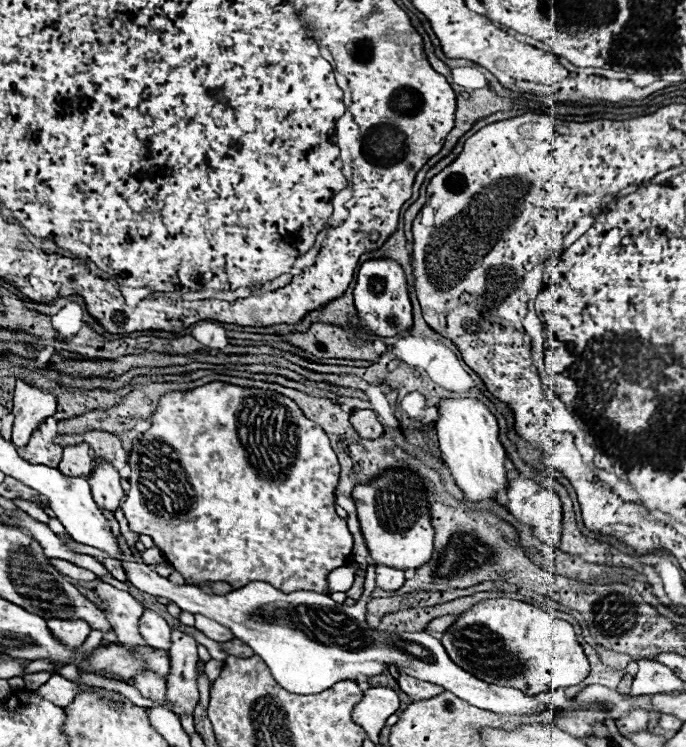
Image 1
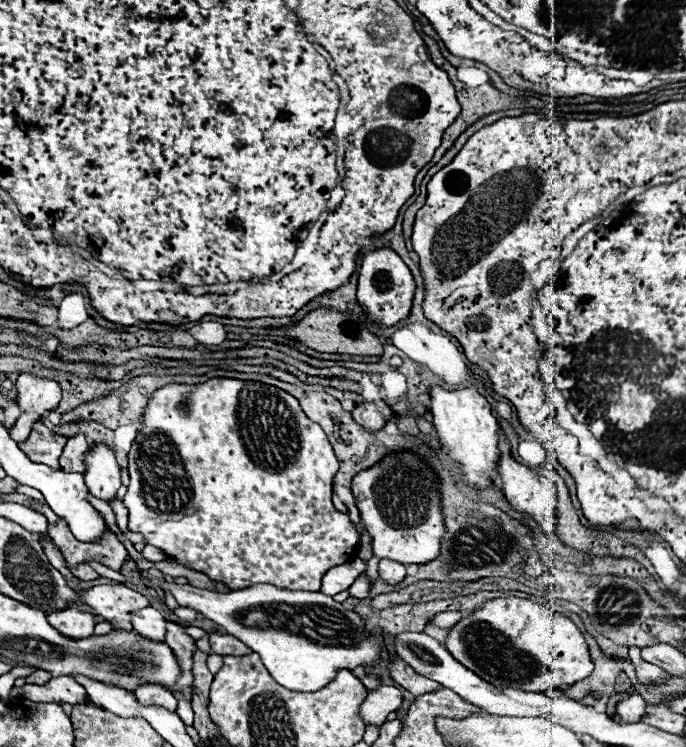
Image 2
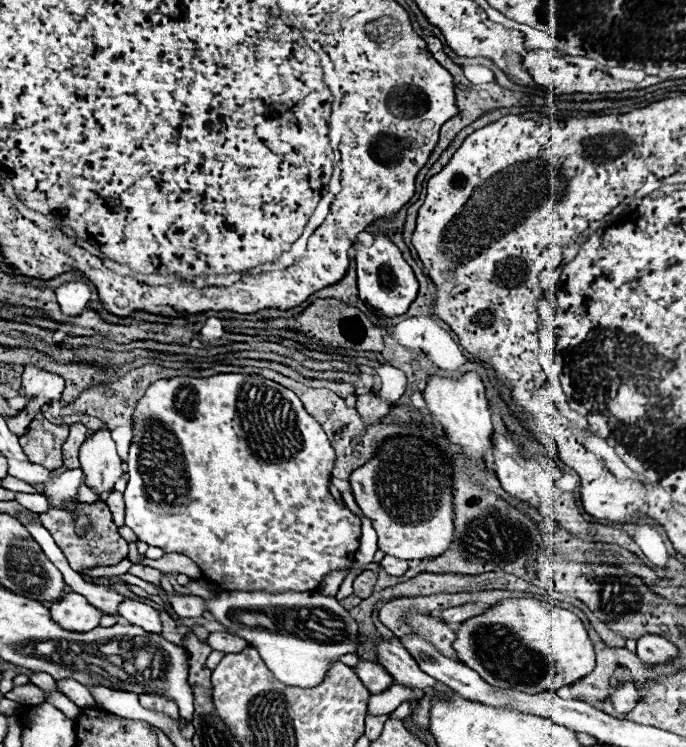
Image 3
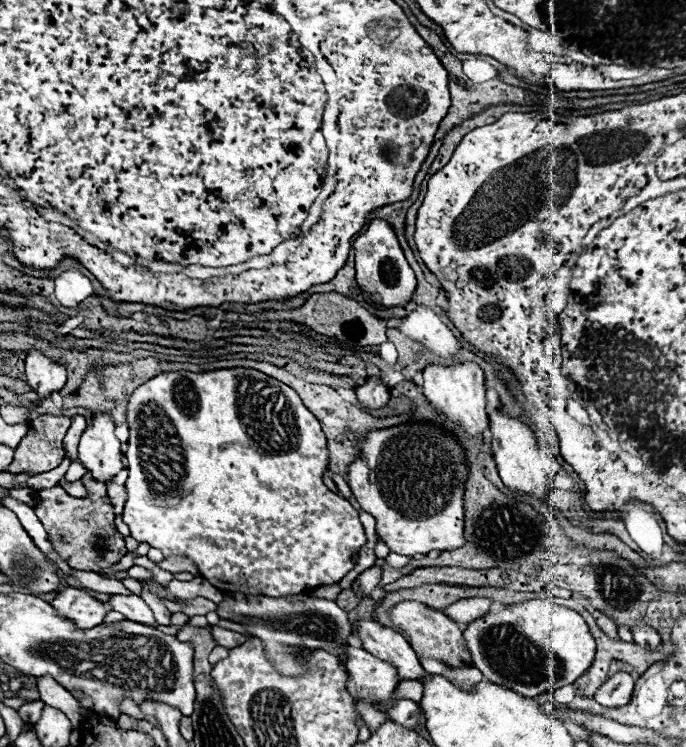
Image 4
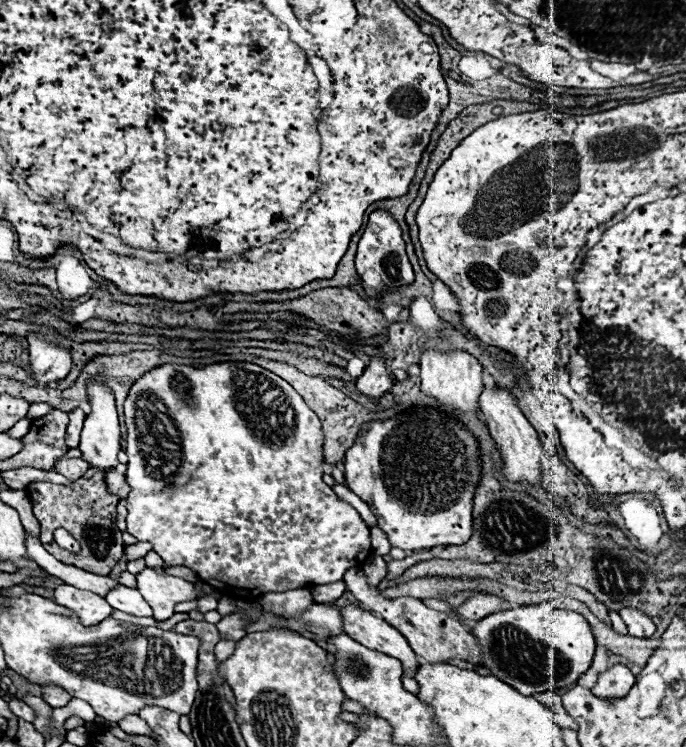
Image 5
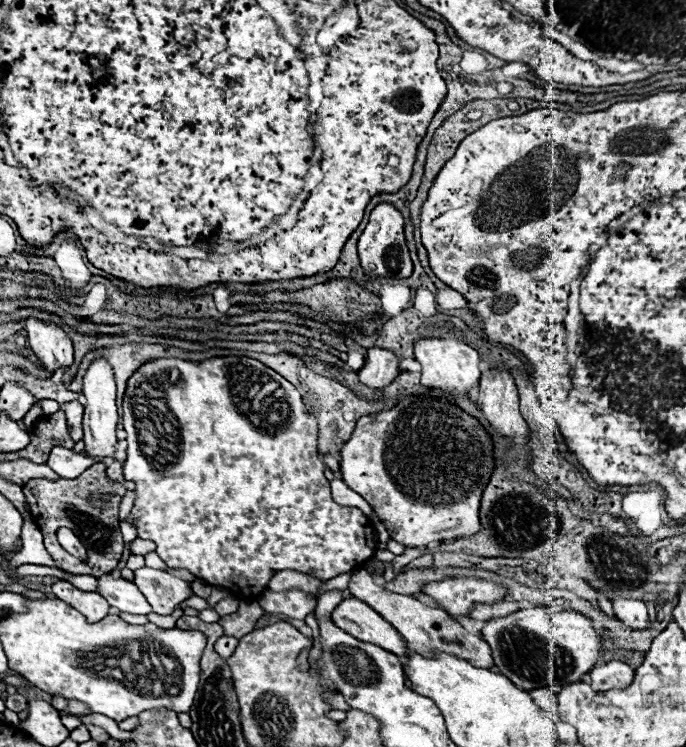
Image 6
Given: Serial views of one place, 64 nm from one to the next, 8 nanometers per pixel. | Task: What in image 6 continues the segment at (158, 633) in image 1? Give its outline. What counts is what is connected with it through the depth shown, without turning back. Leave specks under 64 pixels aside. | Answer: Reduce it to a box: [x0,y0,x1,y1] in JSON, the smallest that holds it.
[98,574,152,614]

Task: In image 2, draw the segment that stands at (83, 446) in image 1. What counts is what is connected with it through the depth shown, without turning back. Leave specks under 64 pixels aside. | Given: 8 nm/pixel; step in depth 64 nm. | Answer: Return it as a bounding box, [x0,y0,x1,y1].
[60,434,88,472]

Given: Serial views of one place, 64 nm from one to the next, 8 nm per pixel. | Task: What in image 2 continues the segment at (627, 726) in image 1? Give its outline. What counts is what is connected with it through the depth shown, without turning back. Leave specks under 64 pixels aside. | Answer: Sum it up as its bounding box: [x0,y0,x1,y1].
[612,692,646,722]

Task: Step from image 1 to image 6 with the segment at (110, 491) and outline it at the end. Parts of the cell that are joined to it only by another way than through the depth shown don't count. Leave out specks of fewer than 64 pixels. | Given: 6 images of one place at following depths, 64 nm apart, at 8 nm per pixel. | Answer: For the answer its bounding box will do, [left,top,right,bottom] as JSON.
[82,358,118,460]

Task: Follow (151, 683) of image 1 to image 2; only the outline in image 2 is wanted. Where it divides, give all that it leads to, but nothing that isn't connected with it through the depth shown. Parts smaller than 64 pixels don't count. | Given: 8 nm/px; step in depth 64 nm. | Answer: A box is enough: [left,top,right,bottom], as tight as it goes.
[134,684,176,712]

